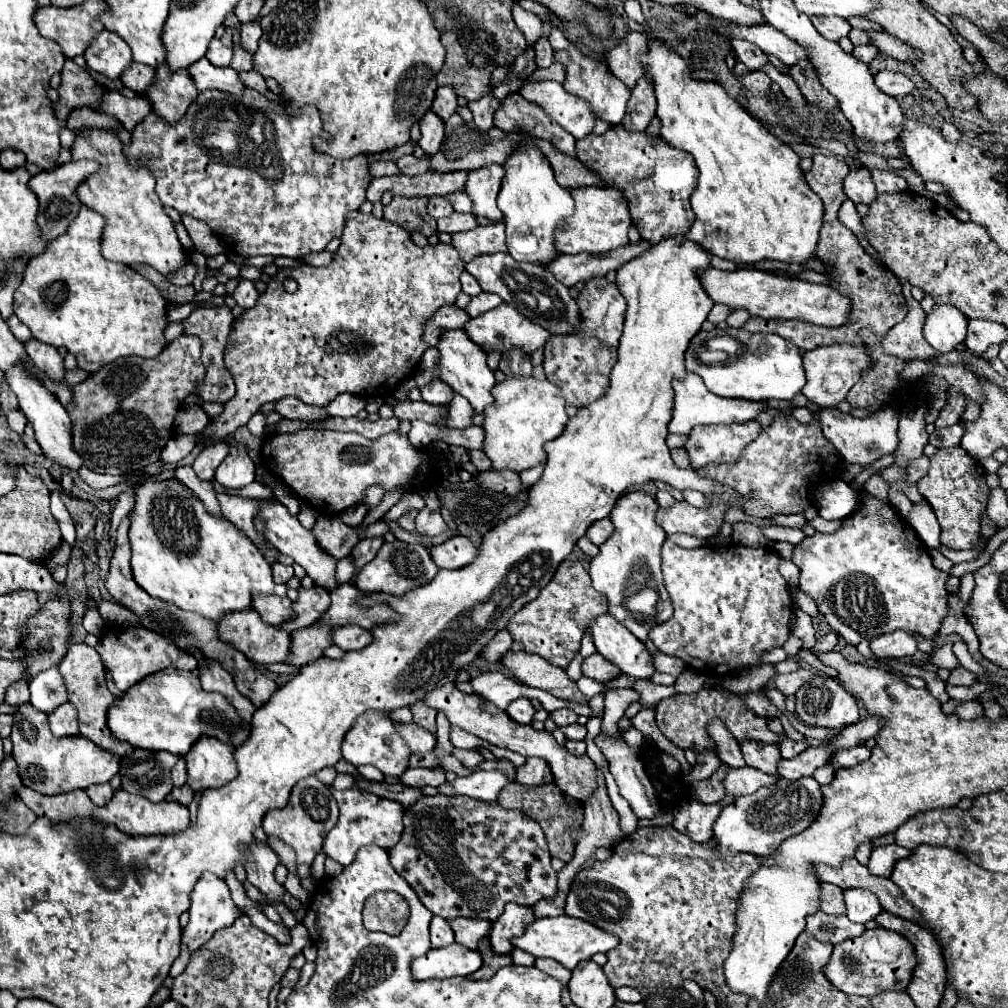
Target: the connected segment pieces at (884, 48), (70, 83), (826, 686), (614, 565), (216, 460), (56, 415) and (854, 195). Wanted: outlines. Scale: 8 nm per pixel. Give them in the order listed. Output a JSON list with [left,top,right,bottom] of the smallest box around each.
[[867,30,921,62],[53,58,105,120],[795,676,859,730],[589,490,673,642],[193,446,229,480],[7,366,83,470],[843,168,877,204]]

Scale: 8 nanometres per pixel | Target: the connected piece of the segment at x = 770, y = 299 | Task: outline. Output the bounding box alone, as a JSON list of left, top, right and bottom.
[699,268,849,326]

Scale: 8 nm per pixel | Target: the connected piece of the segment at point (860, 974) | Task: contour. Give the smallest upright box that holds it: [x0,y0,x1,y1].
[825,928,917,996]

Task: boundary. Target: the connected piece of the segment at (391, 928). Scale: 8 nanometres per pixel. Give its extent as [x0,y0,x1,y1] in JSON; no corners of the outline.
[363,892,409,934]

